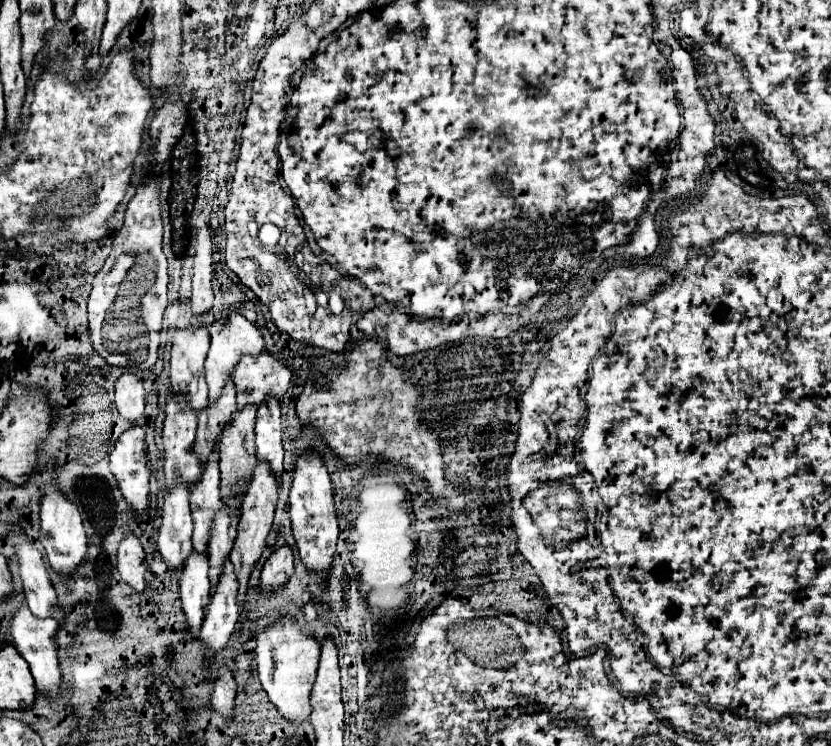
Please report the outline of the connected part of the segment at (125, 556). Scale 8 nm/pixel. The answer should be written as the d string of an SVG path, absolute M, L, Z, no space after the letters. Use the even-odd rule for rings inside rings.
M128 533L122 539L120 549L118 549L118 573L138 593L142 593L146 589L144 575L146 575L148 567L142 565L144 559L146 559L146 555L144 555L144 549L142 549L138 537Z

